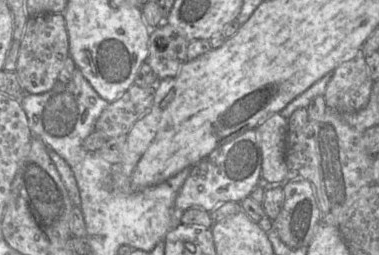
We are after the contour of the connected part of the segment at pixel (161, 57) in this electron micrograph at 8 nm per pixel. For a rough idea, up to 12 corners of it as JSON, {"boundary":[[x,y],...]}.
{"boundary":[[166,22],[151,29],[146,63],[159,80],[177,75],[188,42]]}

